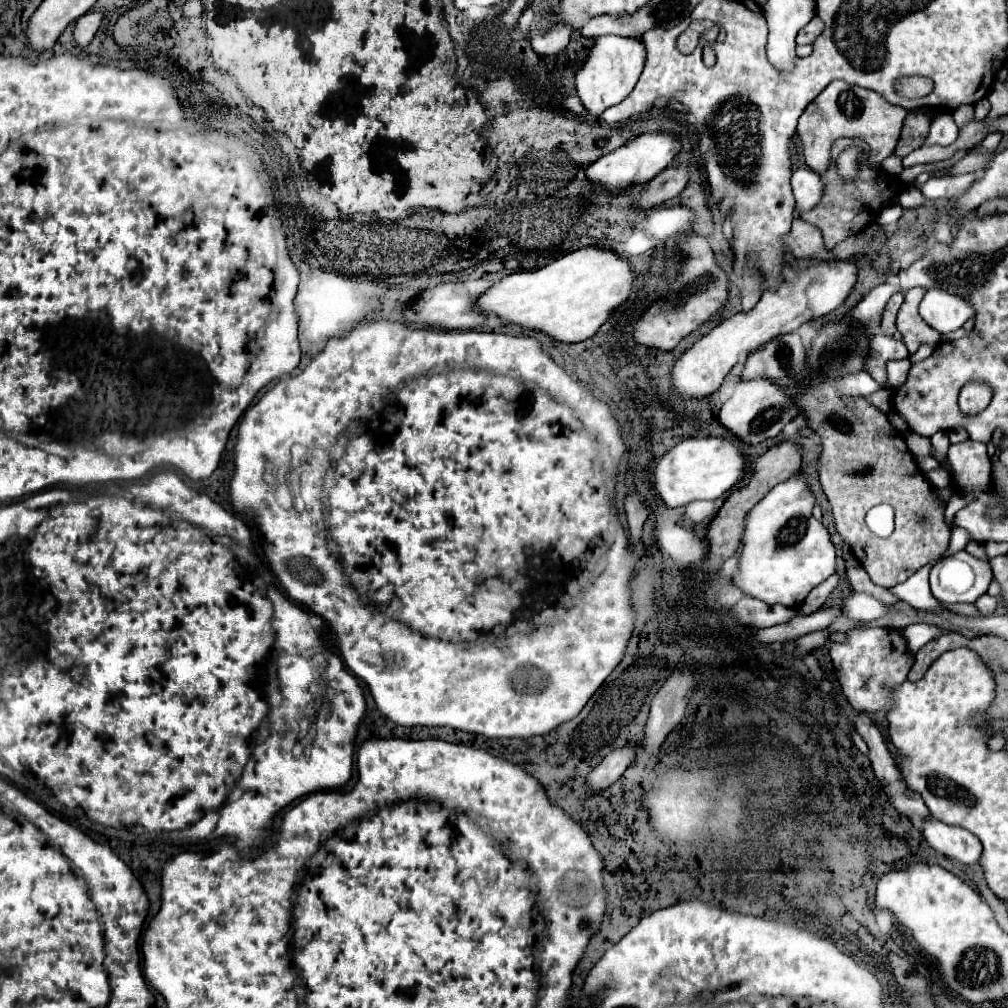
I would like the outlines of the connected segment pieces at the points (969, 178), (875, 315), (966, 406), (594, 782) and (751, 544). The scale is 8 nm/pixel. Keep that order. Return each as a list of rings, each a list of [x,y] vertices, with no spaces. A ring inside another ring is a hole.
[[[969,172],[963,176],[943,176],[943,178],[935,178],[931,176],[923,186],[917,186],[925,198],[929,200],[949,200],[957,194],[961,194],[963,190],[967,190],[967,186],[971,186],[971,182],[975,182],[975,178],[979,176],[979,172]]]
[[[895,278],[895,284],[885,282],[885,284],[877,286],[877,288],[873,288],[873,290],[855,306],[855,310],[851,312],[851,316],[853,316],[855,320],[861,320],[863,324],[867,324],[867,326],[871,326],[871,328],[879,326],[879,322],[881,322],[881,312],[885,310],[887,300],[891,298],[891,294],[900,291],[901,288],[899,284],[897,284],[897,278]]]
[[[967,384],[959,394],[959,408],[965,416],[983,412],[989,406],[991,390],[983,384]]]
[[[625,744],[611,754],[603,758],[603,762],[589,774],[587,778],[587,788],[591,792],[605,790],[609,784],[613,784],[625,770],[627,766],[635,760],[635,744]]]
[[[795,472],[751,510],[735,586],[767,604],[799,608],[815,586],[835,574],[835,546],[825,526],[811,514],[813,506],[815,494],[809,490],[809,482],[803,472]]]

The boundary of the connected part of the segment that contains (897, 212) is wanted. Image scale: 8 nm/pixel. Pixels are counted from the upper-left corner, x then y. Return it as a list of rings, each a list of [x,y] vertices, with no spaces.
[[[899,204],[895,206],[887,206],[887,210],[883,210],[883,214],[879,214],[877,222],[887,226],[887,224],[897,224],[897,220],[903,216],[903,208]]]

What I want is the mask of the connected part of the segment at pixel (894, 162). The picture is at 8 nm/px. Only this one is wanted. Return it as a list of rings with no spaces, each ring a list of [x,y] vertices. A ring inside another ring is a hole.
[[[893,153],[881,163],[881,168],[888,175],[899,176],[903,171],[902,159]]]

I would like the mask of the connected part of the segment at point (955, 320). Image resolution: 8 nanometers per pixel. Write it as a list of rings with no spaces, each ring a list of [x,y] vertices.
[[[931,288],[925,294],[919,312],[923,320],[941,334],[959,330],[969,318],[975,316],[975,308],[965,298],[941,288]]]

